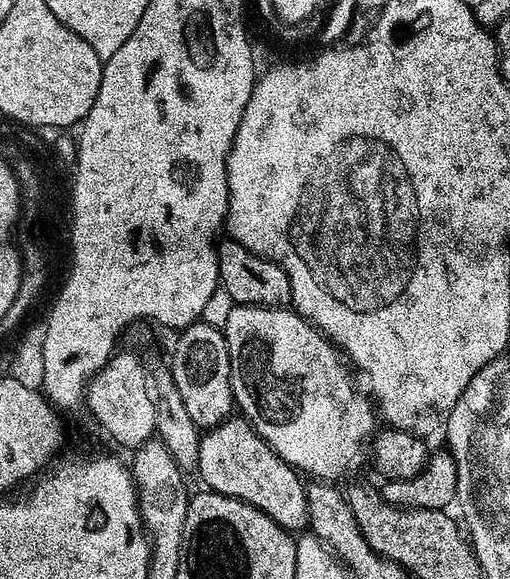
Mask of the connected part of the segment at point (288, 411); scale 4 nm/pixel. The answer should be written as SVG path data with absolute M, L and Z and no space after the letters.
M234 305L223 330L236 410L276 455L317 481L338 481L359 470L379 419L370 396L353 384L354 372L341 352L285 305Z

